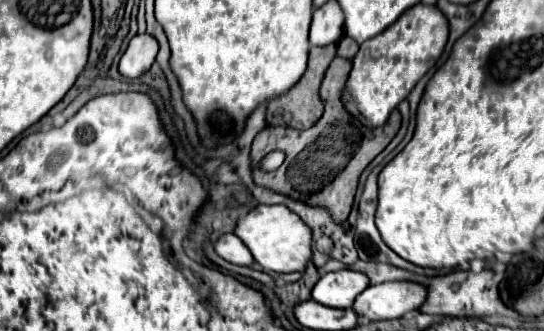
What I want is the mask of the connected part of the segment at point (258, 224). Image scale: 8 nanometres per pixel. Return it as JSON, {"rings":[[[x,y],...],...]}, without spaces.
{"rings":[[[256,205],[244,217],[240,217],[234,233],[250,249],[254,261],[268,273],[304,271],[312,257],[310,227],[284,205]]]}

